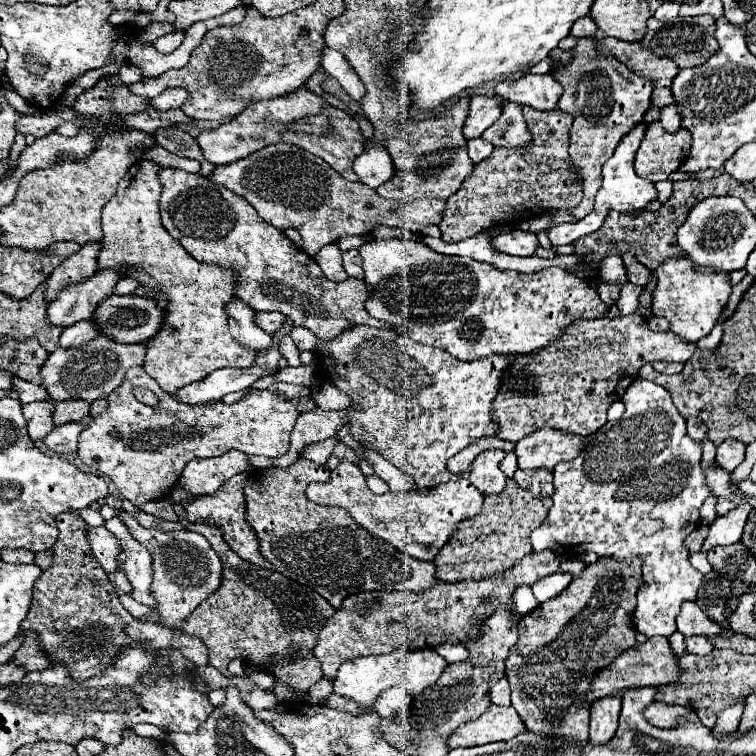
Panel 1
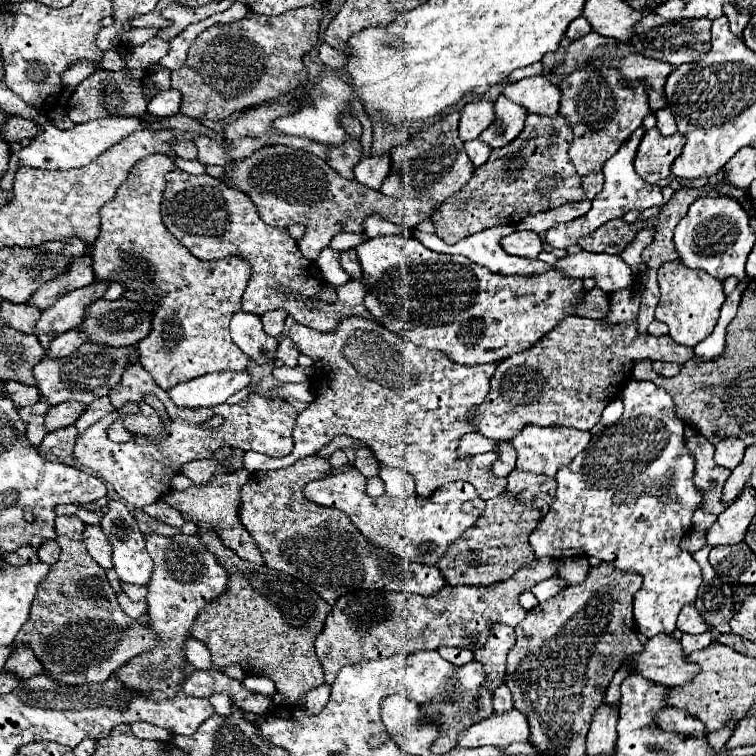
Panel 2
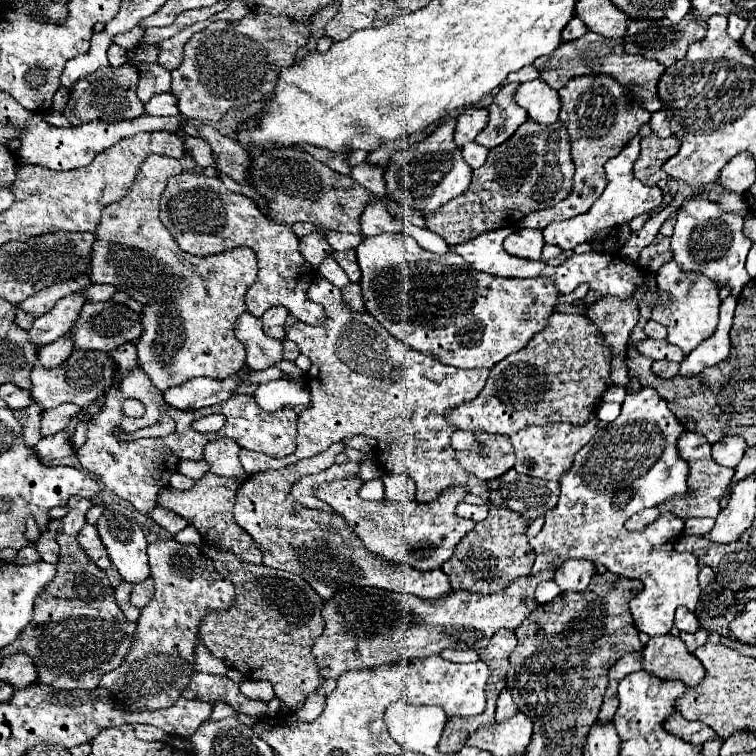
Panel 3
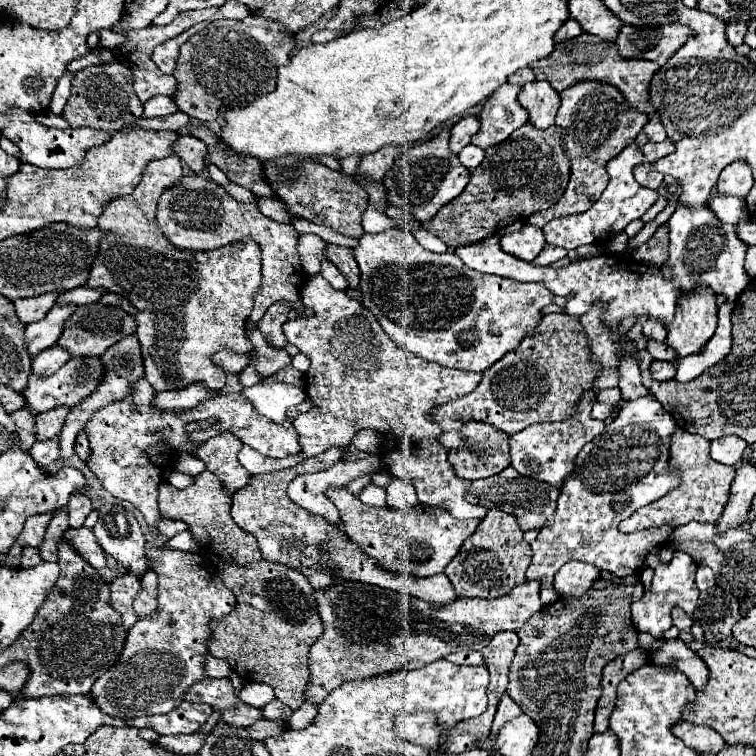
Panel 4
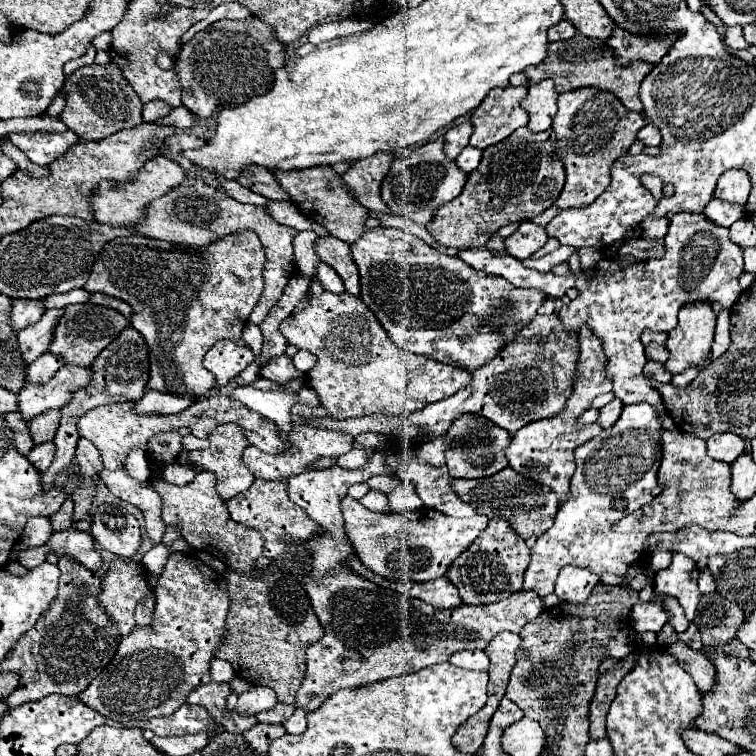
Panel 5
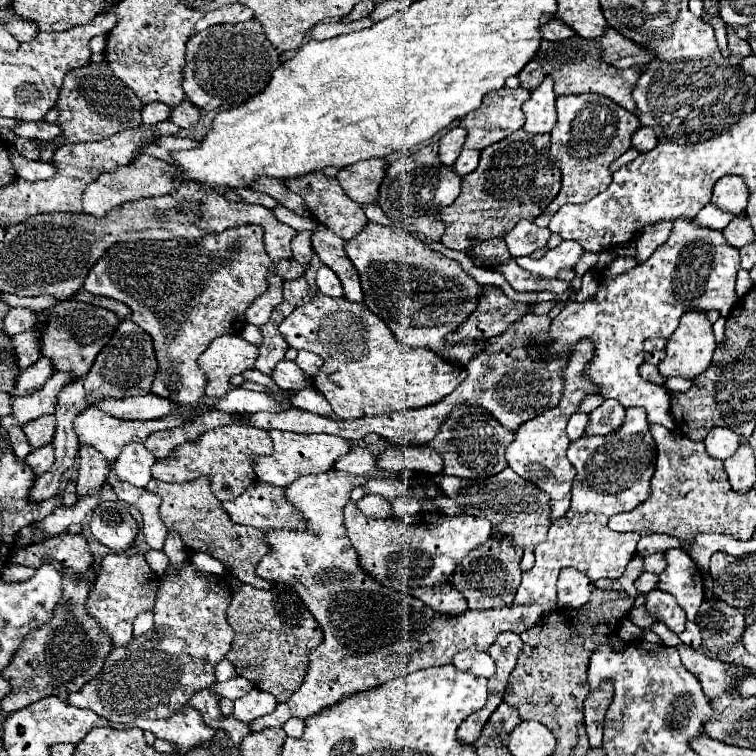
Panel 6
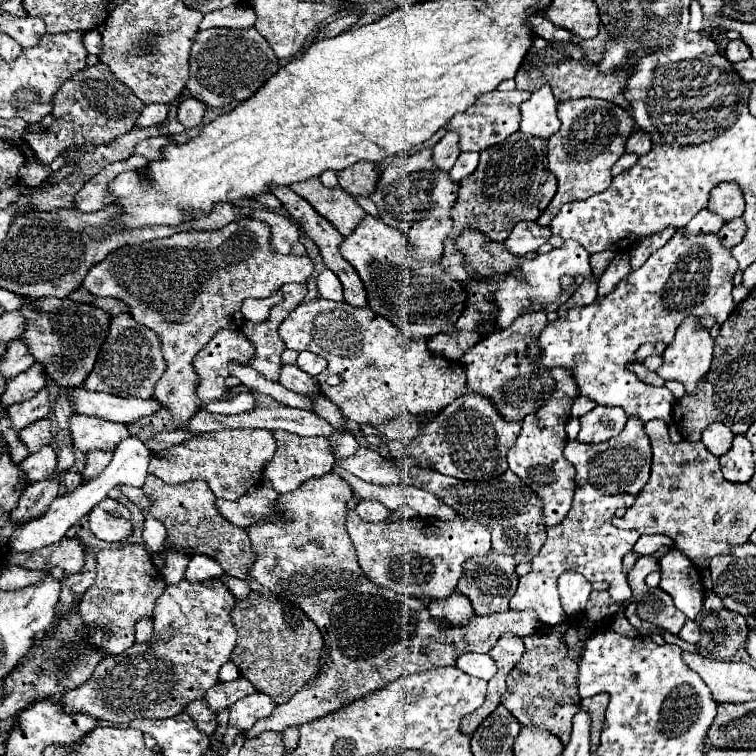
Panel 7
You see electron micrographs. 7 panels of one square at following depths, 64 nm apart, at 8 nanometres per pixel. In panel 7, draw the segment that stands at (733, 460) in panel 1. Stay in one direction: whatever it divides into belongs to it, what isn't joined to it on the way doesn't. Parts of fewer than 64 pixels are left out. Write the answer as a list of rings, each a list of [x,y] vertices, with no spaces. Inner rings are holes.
[[[720,422],[710,424],[702,434],[704,446],[714,456],[724,456],[724,452],[728,452],[728,448],[732,448],[732,440],[734,440],[734,432]]]

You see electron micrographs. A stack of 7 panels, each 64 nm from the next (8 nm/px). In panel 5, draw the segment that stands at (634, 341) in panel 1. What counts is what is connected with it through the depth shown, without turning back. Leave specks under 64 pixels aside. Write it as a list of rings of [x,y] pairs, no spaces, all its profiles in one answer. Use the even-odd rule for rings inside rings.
[[[558,314],[540,316],[534,318],[528,326],[524,326],[508,346],[502,348],[502,352],[492,358],[484,368],[472,372],[472,382],[464,390],[456,392],[454,396],[428,404],[424,410],[414,412],[410,418],[382,418],[382,416],[364,416],[356,420],[330,420],[330,418],[308,418],[316,426],[322,428],[334,428],[344,430],[352,438],[356,438],[362,432],[380,432],[390,434],[406,424],[416,424],[428,430],[428,440],[434,440],[436,436],[442,436],[448,432],[456,416],[462,414],[476,414],[484,416],[496,426],[504,428],[514,436],[522,426],[552,418],[564,410],[564,404],[568,396],[572,394],[572,372],[576,370],[576,356],[580,350],[578,332],[564,332],[564,324],[560,324]],[[650,344],[650,346],[648,346],[648,358],[658,360],[658,362],[666,362],[666,360],[668,360],[668,350],[666,350],[666,346]],[[562,350],[562,352],[556,352]]]

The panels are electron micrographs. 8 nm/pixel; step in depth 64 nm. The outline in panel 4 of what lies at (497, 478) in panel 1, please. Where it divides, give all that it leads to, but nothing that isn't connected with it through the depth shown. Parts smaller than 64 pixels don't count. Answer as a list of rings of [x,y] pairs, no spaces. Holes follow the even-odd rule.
[[[320,274],[306,282],[302,288],[302,300],[316,310],[316,316],[286,322],[284,334],[290,344],[312,360],[312,366],[306,372],[306,392],[316,408],[294,420],[300,444],[298,454],[273,459],[244,446],[238,454],[242,466],[250,474],[284,470],[310,456],[326,452],[332,446],[348,450],[358,430],[374,430],[385,437],[384,462],[390,474],[412,480],[422,504],[445,504],[448,512],[458,519],[483,519],[488,510],[466,502],[465,494],[470,490],[470,482],[456,476],[448,462],[448,450],[438,442],[444,430],[430,418],[430,412],[436,406],[476,390],[482,380],[482,372],[444,368],[400,348],[388,338],[368,308],[348,298],[344,292],[334,290]]]

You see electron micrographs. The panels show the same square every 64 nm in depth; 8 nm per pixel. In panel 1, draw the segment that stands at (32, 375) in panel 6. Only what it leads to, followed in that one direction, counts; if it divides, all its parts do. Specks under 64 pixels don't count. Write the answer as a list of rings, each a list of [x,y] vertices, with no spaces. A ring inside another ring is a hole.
[[[94,318],[80,320],[72,326],[68,326],[60,336],[60,348],[78,348],[80,344],[86,344],[88,340],[100,336],[100,328],[94,322]]]

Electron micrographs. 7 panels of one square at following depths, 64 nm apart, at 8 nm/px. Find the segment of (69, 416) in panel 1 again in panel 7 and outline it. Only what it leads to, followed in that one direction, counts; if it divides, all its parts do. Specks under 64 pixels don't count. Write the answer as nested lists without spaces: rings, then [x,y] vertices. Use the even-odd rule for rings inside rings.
[[[50,418],[28,424],[28,428],[20,430],[20,438],[28,446],[30,452],[36,452],[42,446],[50,444],[50,440],[52,440],[52,422],[50,422]]]

